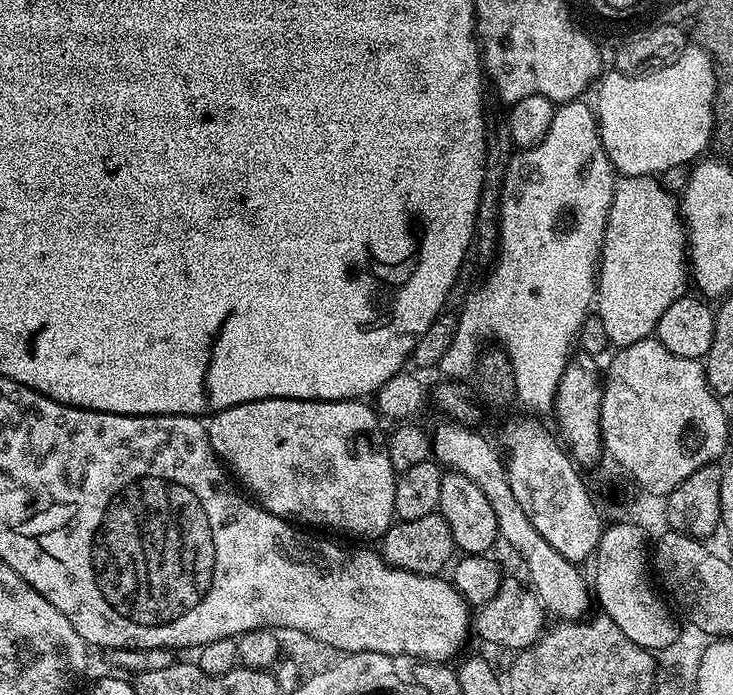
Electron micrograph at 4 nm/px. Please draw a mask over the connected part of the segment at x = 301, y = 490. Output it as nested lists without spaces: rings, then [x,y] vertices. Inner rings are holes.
[[[251,400],[245,404],[230,406],[226,410],[215,413],[206,424],[208,441],[212,451],[226,465],[227,471],[233,477],[236,475],[249,488],[247,491],[251,493],[255,503],[259,504],[264,511],[280,516],[286,521],[301,520],[301,522],[296,521],[301,525],[325,524],[326,527],[337,528],[338,531],[345,532],[348,536],[365,536],[368,540],[374,539],[375,536],[376,539],[382,538],[388,533],[388,529],[392,527],[396,516],[396,511],[394,510],[394,486],[396,485],[398,473],[390,462],[386,432],[380,429],[381,417],[371,408],[372,413],[364,404],[367,403],[360,400]]]

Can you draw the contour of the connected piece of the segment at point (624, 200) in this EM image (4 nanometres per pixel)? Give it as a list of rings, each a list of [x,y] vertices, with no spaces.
[[[652,176],[617,179],[608,224],[604,228],[604,245],[600,247],[598,283],[594,293],[594,308],[598,310],[600,324],[609,342],[622,349],[639,340],[649,339],[658,326],[658,318],[666,314],[670,302],[685,295],[684,276],[686,280],[686,228],[677,197]]]

